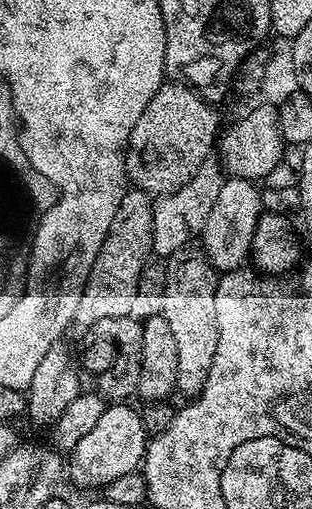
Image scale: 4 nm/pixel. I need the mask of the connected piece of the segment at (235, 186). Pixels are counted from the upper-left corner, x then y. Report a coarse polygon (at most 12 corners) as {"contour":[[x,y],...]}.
{"contour":[[225,180],[200,238],[215,270],[251,254],[263,212],[253,182]]}

